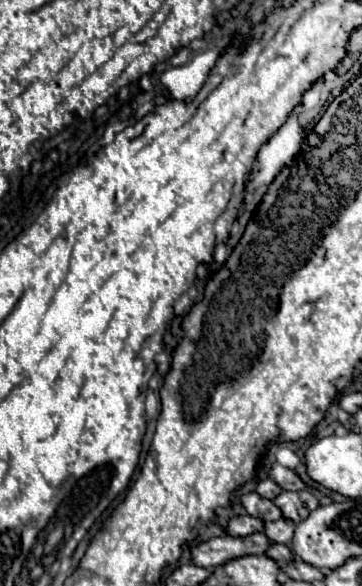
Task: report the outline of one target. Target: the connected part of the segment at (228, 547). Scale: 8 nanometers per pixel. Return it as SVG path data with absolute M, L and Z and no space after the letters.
M253 533L249 537L227 535L227 537L209 539L207 543L197 545L195 549L191 549L191 555L199 567L213 569L213 567L225 565L237 557L261 555L269 549L269 545L271 545L271 541L267 539L265 533Z

